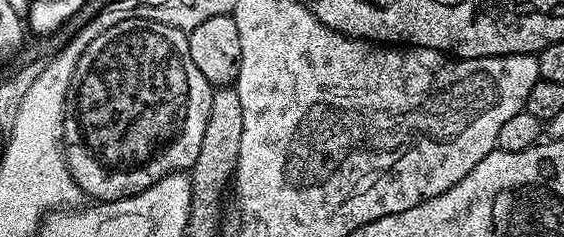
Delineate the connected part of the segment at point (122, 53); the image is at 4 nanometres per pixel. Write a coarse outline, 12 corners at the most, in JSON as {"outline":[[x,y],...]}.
{"outline":[[132,18],[85,46],[63,113],[84,197],[197,162],[212,84],[187,32]]}

